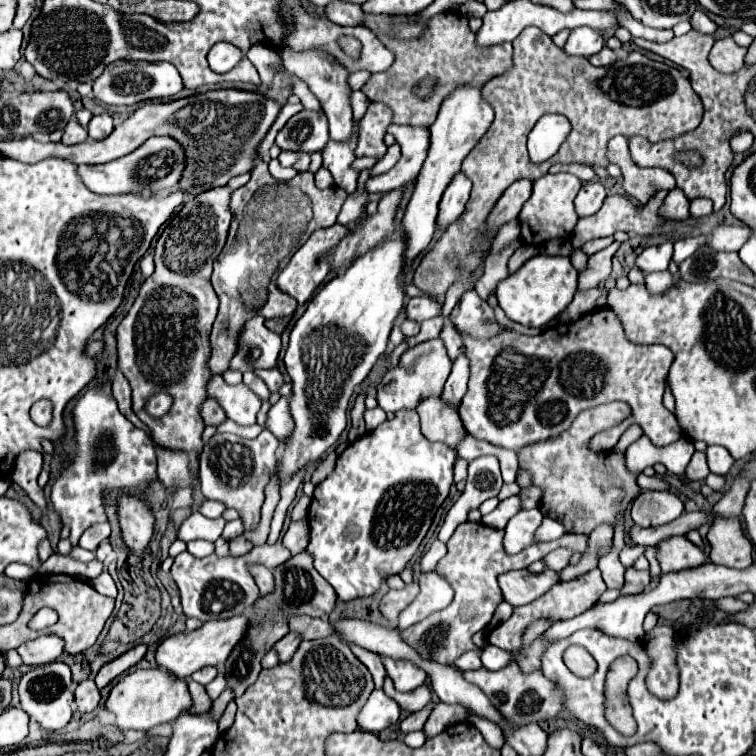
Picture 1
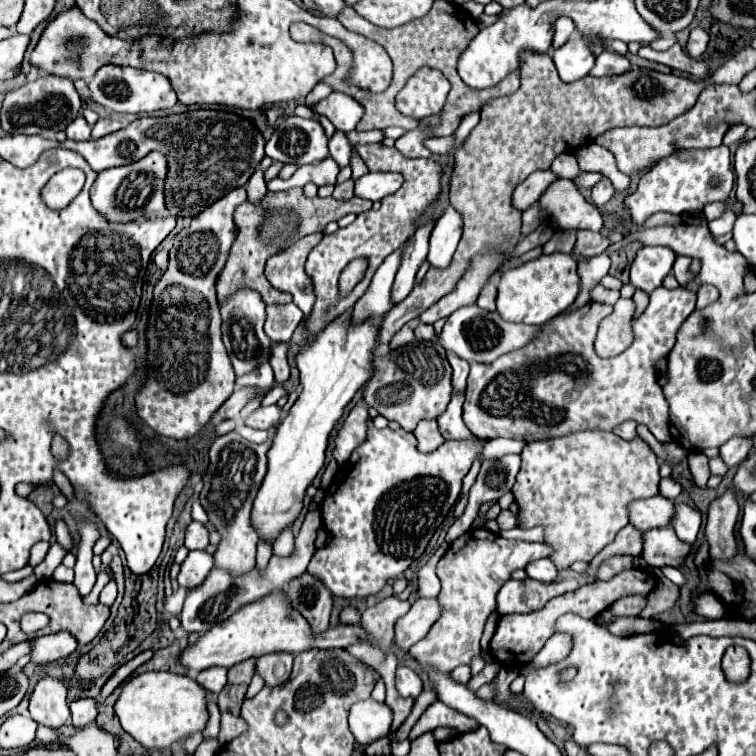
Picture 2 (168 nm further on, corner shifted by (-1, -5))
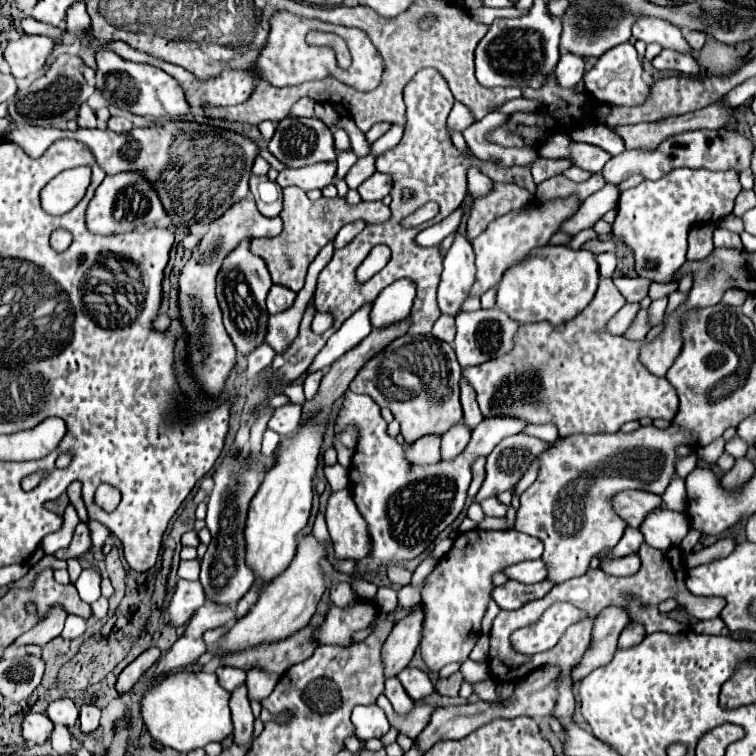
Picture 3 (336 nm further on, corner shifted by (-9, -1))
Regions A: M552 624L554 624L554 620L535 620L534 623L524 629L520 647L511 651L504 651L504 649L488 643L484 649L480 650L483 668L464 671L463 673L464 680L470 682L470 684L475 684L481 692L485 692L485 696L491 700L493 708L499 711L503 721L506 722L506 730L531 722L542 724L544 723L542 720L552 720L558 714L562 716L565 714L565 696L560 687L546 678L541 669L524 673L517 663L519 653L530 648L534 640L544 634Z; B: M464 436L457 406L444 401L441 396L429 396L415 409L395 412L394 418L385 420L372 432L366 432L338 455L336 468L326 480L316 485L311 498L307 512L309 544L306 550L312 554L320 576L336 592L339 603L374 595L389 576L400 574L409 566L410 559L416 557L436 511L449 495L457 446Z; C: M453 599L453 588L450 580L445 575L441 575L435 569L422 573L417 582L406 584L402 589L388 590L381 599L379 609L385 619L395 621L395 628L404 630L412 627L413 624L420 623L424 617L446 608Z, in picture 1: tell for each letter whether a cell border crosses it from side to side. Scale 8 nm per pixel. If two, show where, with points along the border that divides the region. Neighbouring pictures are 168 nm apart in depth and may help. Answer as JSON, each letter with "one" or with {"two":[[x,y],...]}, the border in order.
{"A":{"two":[[509,651],[508,663],[501,668],[491,670],[483,667]]},"B":{"two":[[415,408],[419,419],[420,431],[430,441],[441,441],[456,451]]},"C":{"two":[[418,583],[418,592],[415,598],[399,612],[395,621]]}}

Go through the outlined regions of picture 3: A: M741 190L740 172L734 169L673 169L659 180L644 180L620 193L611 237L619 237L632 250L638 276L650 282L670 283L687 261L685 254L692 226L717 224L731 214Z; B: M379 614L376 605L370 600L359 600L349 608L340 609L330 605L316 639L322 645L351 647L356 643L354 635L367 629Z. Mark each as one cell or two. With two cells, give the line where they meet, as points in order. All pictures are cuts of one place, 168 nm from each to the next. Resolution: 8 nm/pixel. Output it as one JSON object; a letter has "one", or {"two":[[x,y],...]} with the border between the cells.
{"A":"one","B":"one"}

